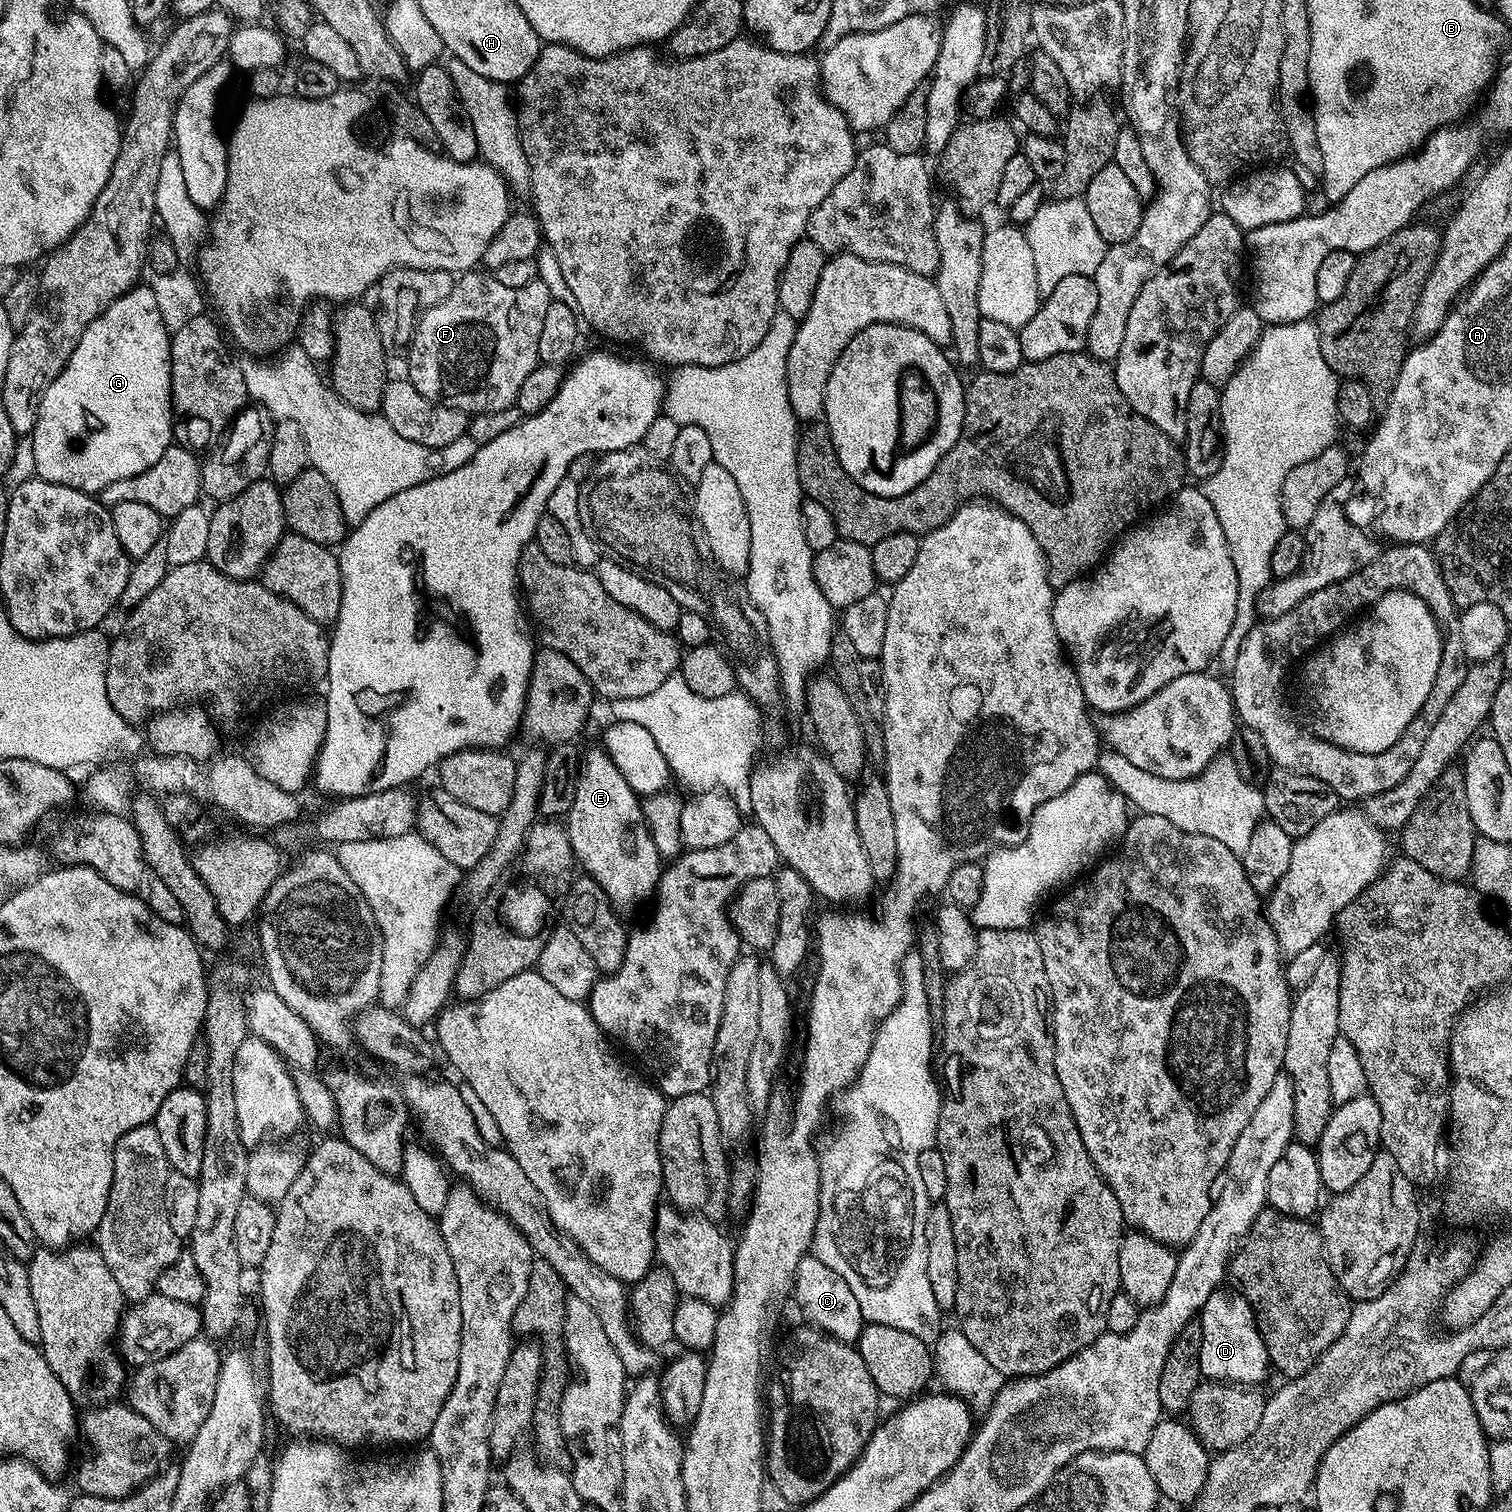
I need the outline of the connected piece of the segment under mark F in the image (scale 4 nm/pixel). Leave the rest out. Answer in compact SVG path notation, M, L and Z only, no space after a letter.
M484 270L465 272L453 283L450 294L438 302L416 327L411 344L406 349L408 372L406 378L426 398L435 404L457 408L469 414L497 412L516 403L518 390L540 363L538 337L542 335L542 321L550 310L554 293L543 278L531 280L526 286L502 286L495 275Z

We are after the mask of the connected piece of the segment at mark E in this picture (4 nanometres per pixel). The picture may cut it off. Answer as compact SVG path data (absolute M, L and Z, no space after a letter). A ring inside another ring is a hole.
M596 746L583 753L582 764L580 779L576 782L576 797L566 813L566 827L572 853L576 856L576 864L584 867L581 869L592 876L594 882L602 886L602 890L606 890L606 898L610 898L613 908L632 908L655 893L656 885L660 883L662 857L644 818L641 797L630 786L630 782L622 778L622 770L614 766L610 754L605 752L603 747Z

